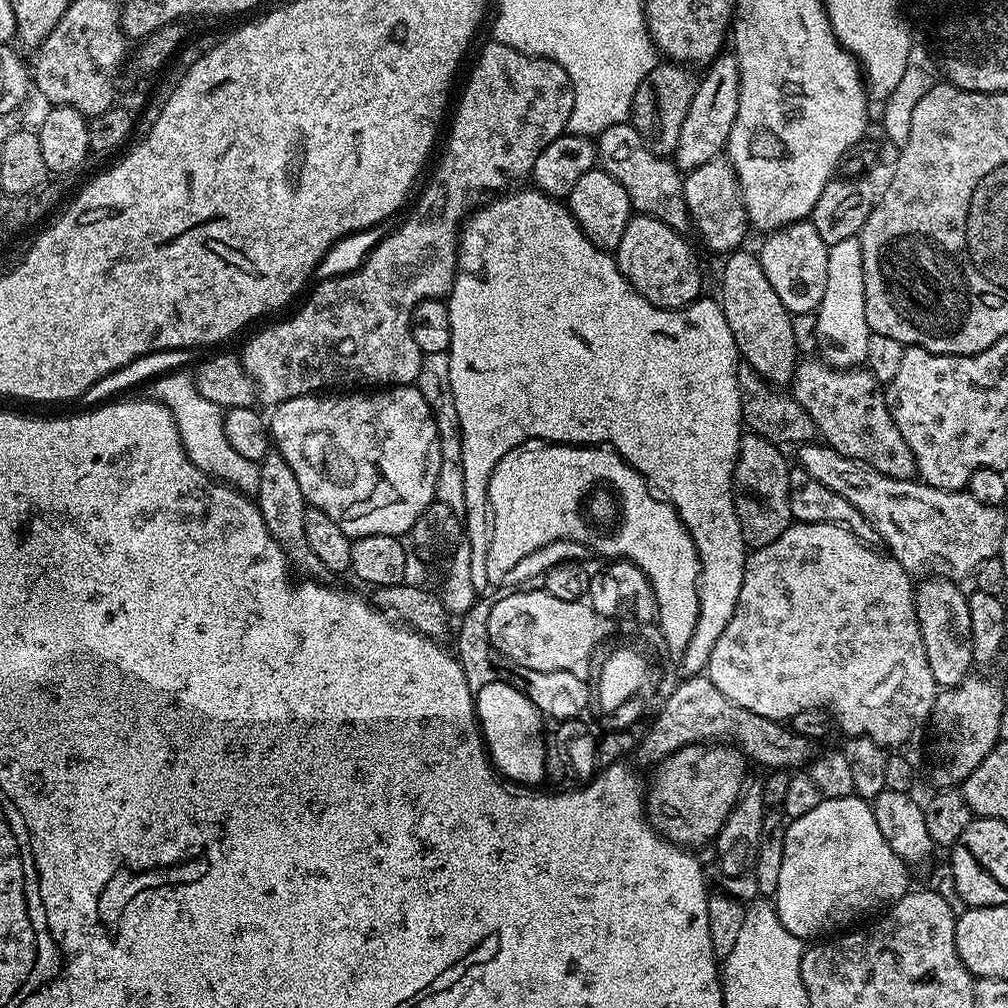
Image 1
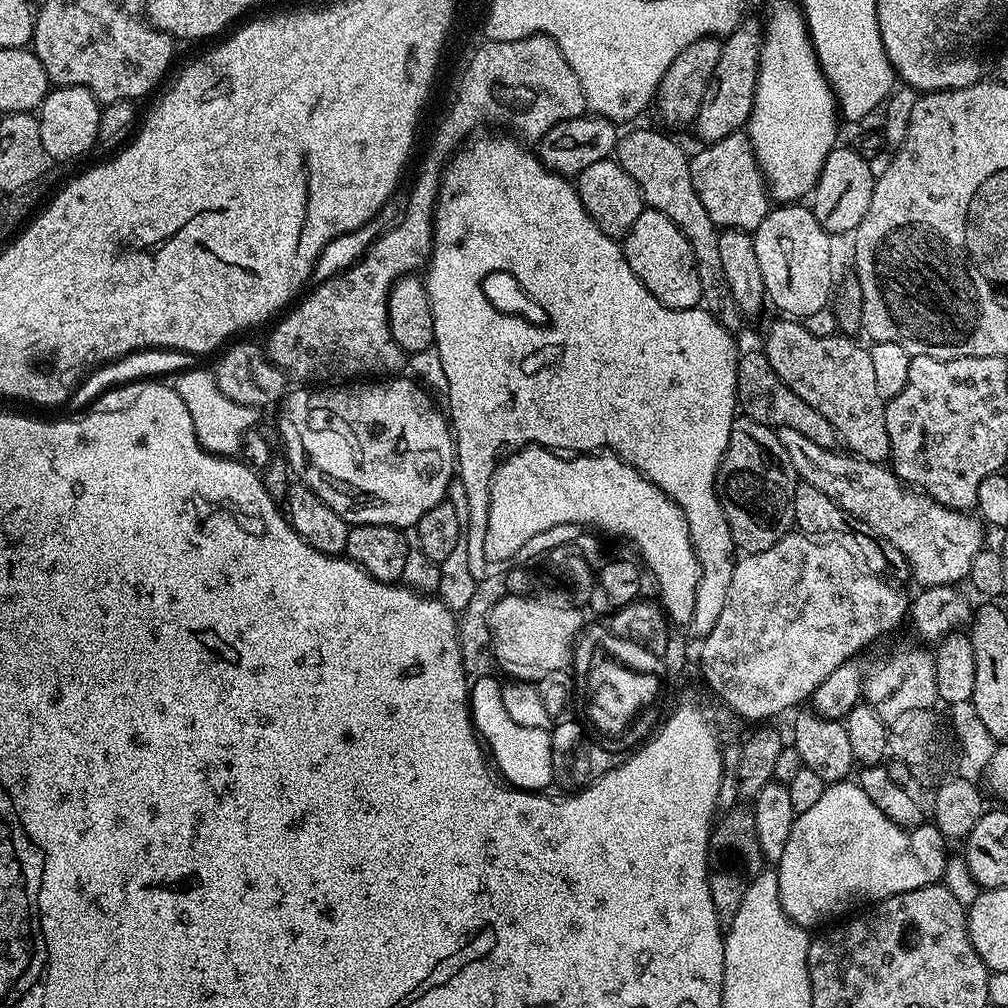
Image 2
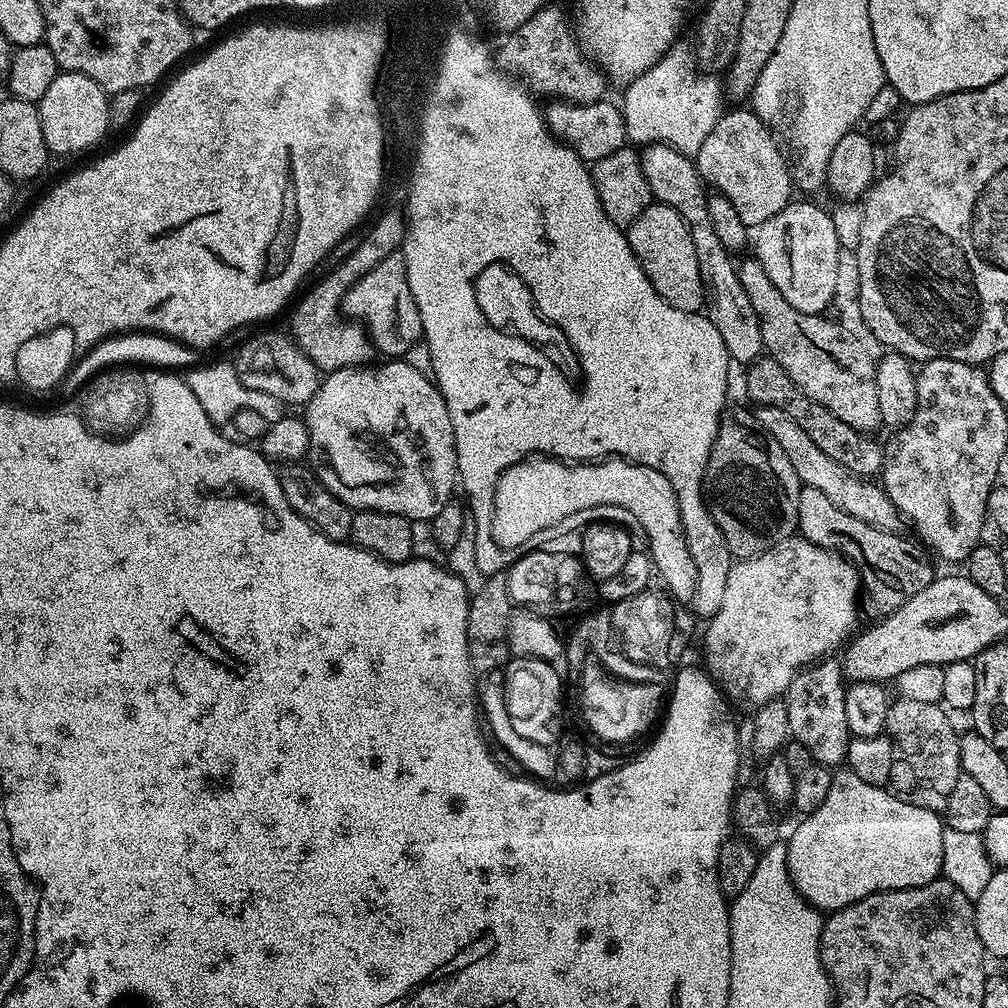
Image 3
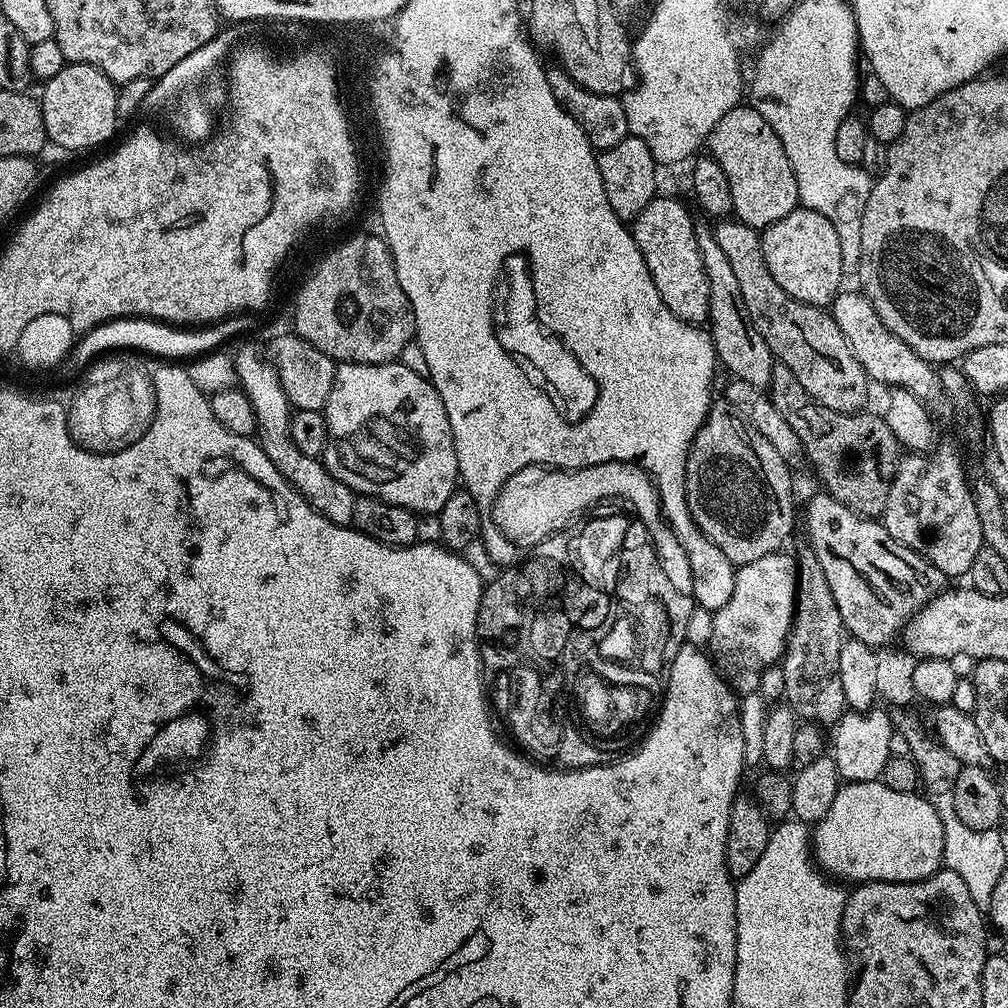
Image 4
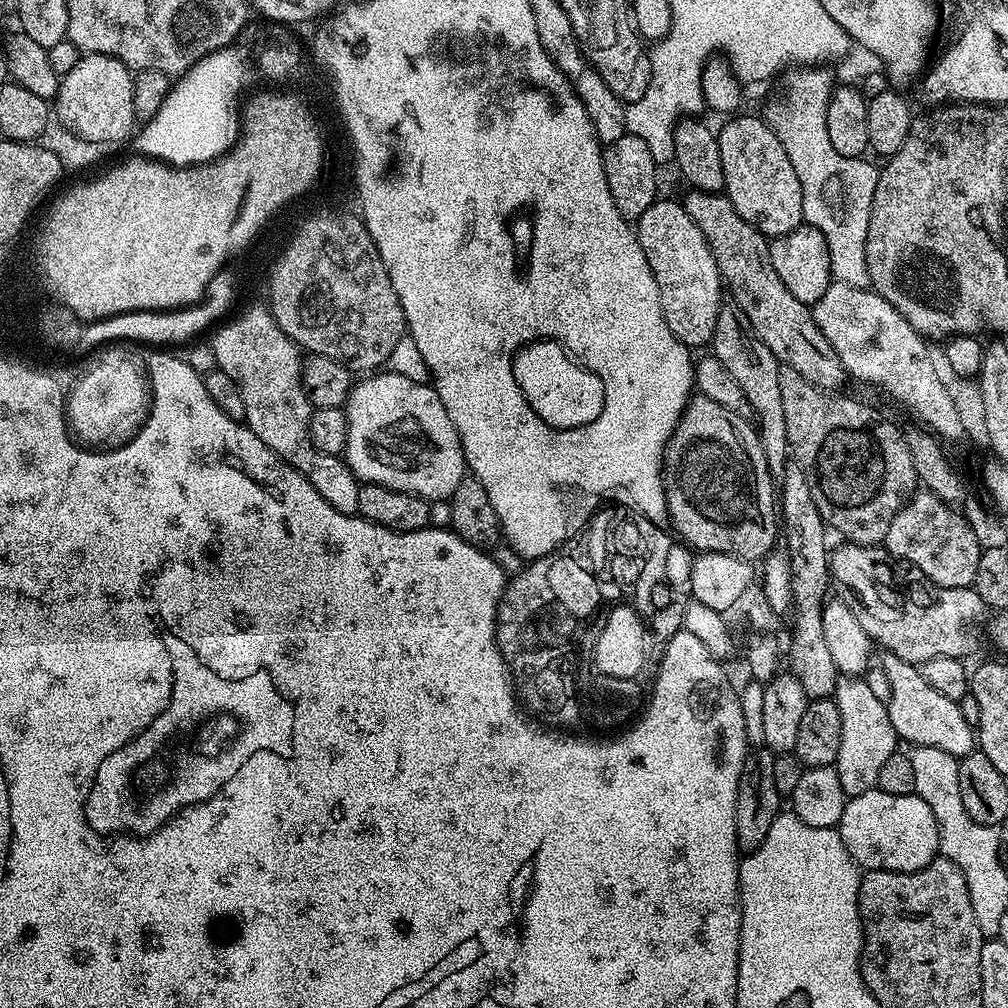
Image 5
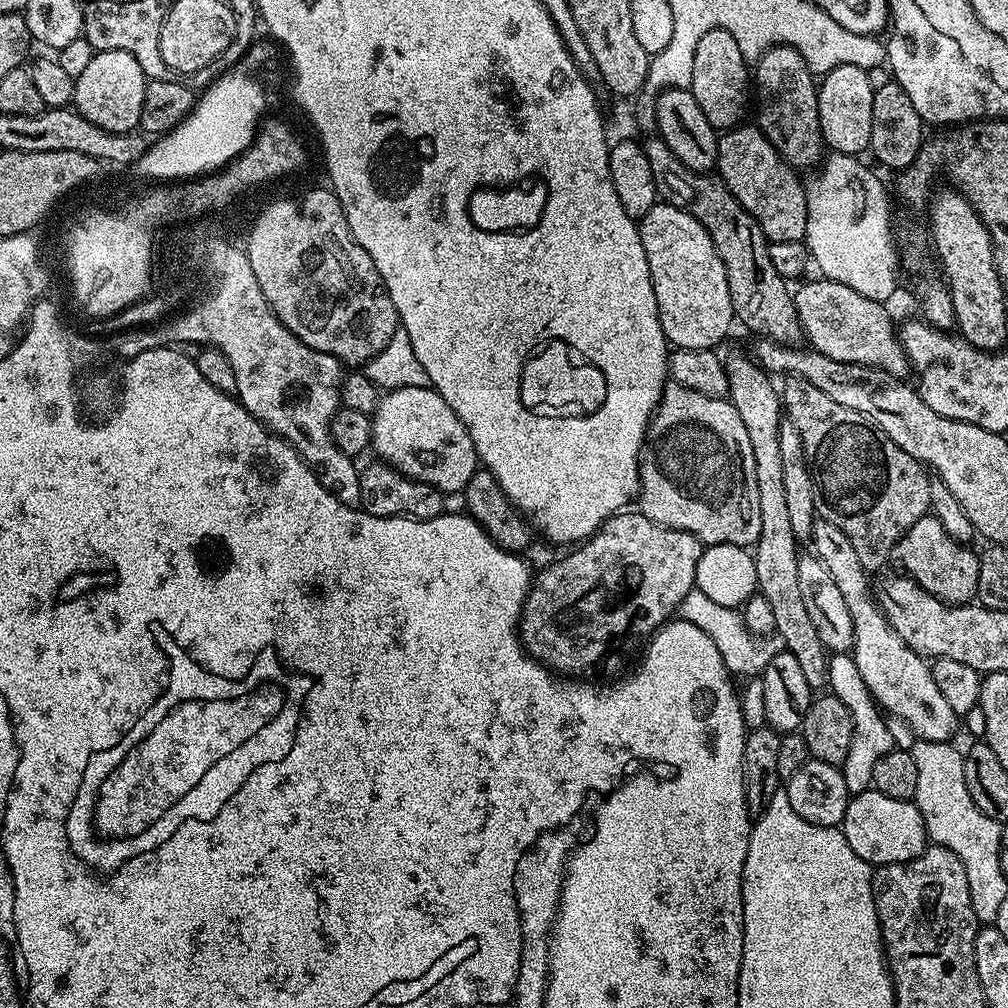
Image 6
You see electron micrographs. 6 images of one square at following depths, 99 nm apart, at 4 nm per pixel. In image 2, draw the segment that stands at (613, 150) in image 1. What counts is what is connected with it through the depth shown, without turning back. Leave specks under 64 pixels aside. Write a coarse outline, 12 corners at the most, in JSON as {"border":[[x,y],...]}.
{"border":[[636,128],[614,159],[645,205],[690,242],[700,304],[722,327],[742,314],[718,251],[720,232],[690,182],[689,153]]}

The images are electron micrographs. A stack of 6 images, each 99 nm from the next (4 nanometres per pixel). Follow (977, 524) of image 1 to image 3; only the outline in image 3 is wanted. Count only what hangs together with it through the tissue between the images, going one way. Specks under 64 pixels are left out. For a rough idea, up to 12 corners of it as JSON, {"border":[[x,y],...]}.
{"border":[[782,410],[754,415],[782,446],[803,487],[838,510],[897,531],[896,507],[879,483],[822,454]]}

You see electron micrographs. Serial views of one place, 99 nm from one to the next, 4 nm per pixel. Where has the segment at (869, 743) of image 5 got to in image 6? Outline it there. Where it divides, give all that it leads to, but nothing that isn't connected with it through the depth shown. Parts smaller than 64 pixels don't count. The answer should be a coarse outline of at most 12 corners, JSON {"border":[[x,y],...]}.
{"border":[[850,654],[828,661],[831,695],[854,718],[842,765],[849,793],[872,788],[893,751],[888,720]]}

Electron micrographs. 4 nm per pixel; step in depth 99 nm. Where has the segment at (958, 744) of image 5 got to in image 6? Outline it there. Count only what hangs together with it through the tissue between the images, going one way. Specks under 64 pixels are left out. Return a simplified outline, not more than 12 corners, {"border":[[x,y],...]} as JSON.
{"border":[[850,538],[810,543],[842,590],[850,649],[883,711],[916,740],[951,741],[957,714],[929,661],[888,625]]}

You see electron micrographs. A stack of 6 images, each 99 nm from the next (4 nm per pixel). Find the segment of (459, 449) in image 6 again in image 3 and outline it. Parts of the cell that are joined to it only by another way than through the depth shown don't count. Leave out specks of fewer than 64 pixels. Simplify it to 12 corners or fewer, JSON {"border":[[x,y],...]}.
{"border":[[407,359],[339,368],[307,463],[353,510],[430,522],[458,488],[450,410]]}

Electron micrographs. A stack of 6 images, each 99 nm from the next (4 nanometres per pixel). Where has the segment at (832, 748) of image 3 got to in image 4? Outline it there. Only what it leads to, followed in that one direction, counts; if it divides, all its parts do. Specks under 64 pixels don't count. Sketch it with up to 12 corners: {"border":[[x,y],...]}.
{"border":[[812,547],[795,553],[784,700],[801,721],[846,711],[846,639]]}

